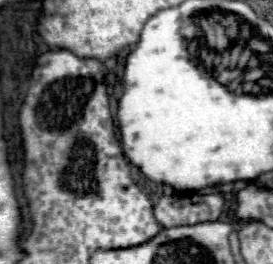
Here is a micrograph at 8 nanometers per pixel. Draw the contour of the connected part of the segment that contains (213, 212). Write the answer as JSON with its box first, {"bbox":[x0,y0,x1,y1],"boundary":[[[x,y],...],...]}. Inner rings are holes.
{"bbox":[154,194,224,228],"boundary":[[[170,194],[162,196],[154,206],[154,216],[162,228],[188,226],[200,222],[216,222],[224,210],[222,194]]]}

